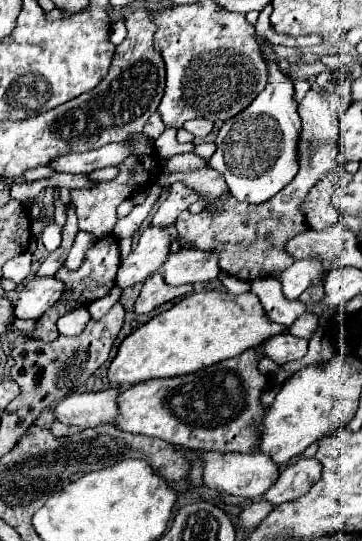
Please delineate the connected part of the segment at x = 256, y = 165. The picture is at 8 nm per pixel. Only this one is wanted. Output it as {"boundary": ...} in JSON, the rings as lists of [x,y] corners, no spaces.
{"boundary":[[[257,36],[261,54],[269,64],[269,84],[267,88],[249,104],[241,114],[227,120],[217,134],[217,150],[209,158],[209,164],[215,166],[227,180],[231,196],[239,202],[261,204],[271,200],[279,190],[283,190],[297,174],[297,144],[301,132],[301,118],[297,114],[297,104],[293,100],[293,82],[281,74],[275,54],[269,44]]]}

